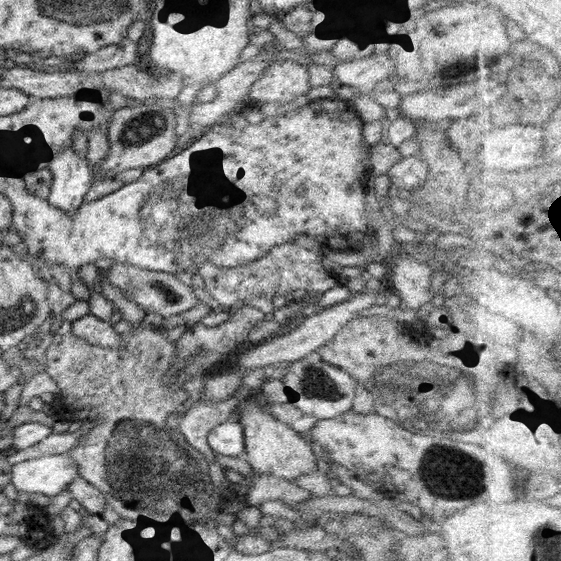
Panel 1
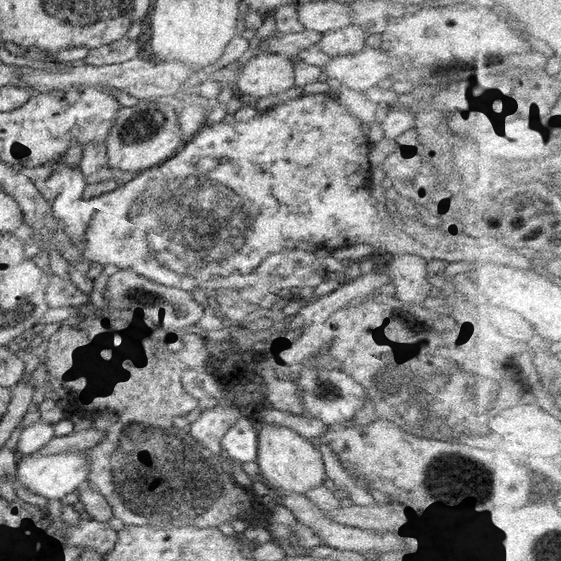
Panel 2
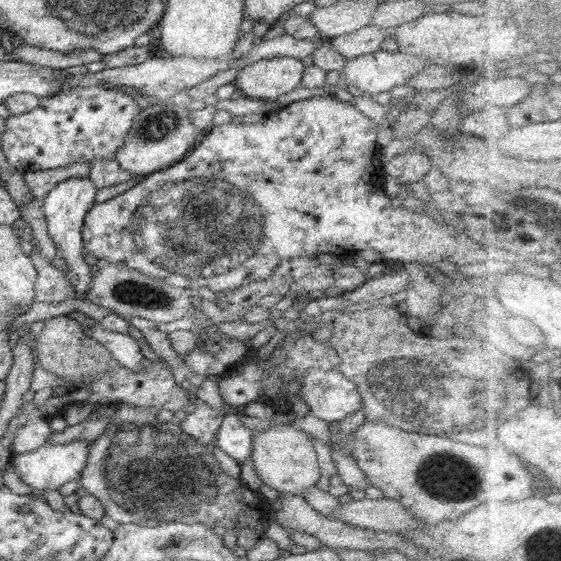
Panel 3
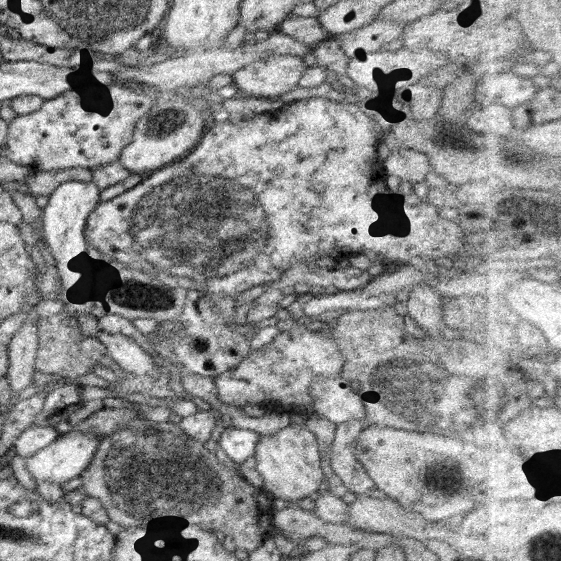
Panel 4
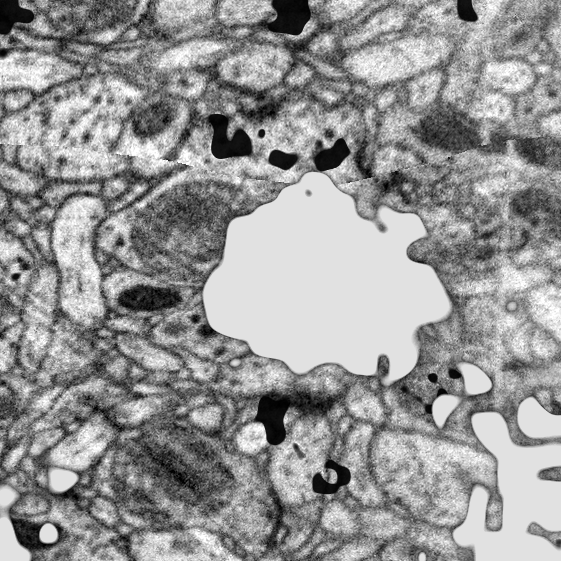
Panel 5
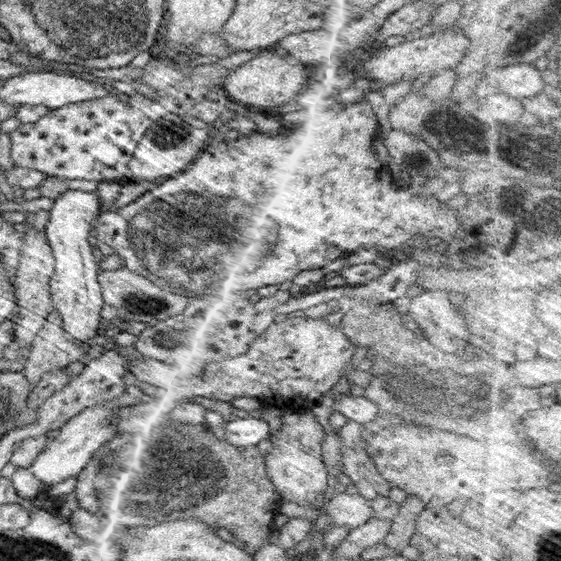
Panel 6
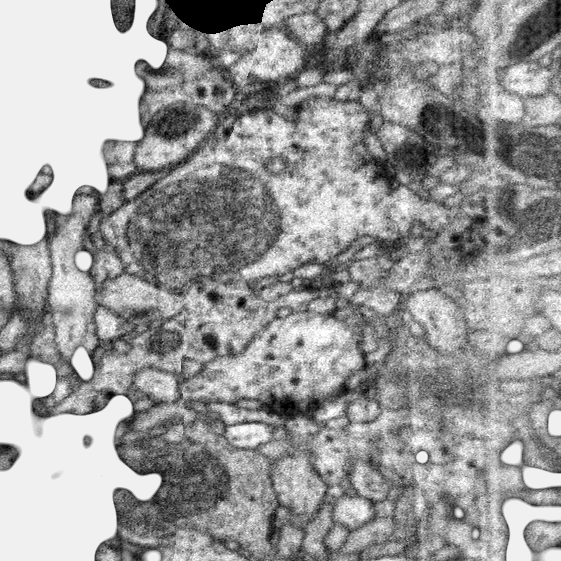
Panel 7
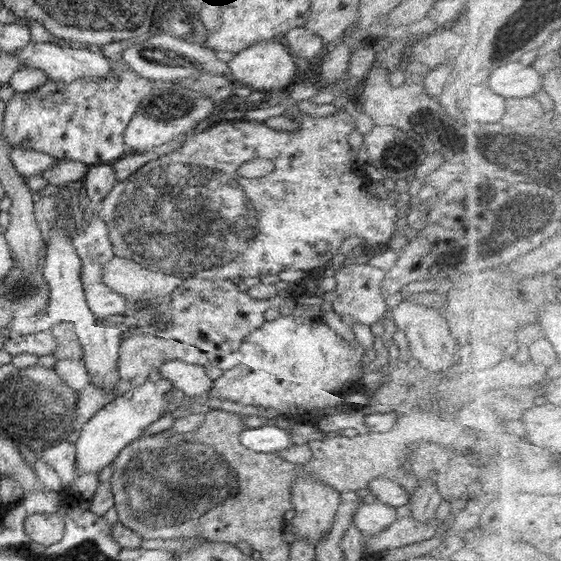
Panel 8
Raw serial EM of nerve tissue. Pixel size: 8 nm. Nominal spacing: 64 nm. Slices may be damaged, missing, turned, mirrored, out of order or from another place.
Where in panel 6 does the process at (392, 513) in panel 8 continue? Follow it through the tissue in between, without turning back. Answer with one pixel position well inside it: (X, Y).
(346, 511)

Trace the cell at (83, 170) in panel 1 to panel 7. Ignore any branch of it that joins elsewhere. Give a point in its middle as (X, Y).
(73, 298)

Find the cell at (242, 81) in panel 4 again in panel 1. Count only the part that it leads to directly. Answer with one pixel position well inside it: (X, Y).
(285, 80)

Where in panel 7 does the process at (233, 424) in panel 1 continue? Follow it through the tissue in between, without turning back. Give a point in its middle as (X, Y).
(249, 436)

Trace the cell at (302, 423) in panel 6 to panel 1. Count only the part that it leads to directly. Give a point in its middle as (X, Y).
(274, 449)

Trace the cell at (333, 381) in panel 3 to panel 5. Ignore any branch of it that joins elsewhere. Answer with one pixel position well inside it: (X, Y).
(360, 402)

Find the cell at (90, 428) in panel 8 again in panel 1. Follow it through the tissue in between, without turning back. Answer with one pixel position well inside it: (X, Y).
(47, 476)

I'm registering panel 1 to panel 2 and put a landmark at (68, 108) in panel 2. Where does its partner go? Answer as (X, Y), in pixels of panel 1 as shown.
(71, 110)

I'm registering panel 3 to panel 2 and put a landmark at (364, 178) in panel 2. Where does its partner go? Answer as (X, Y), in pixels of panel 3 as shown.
(373, 182)

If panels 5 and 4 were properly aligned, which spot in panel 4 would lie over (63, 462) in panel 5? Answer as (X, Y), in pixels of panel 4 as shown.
(57, 464)

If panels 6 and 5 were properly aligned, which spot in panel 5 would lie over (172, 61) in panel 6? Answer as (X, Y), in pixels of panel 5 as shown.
(163, 36)

